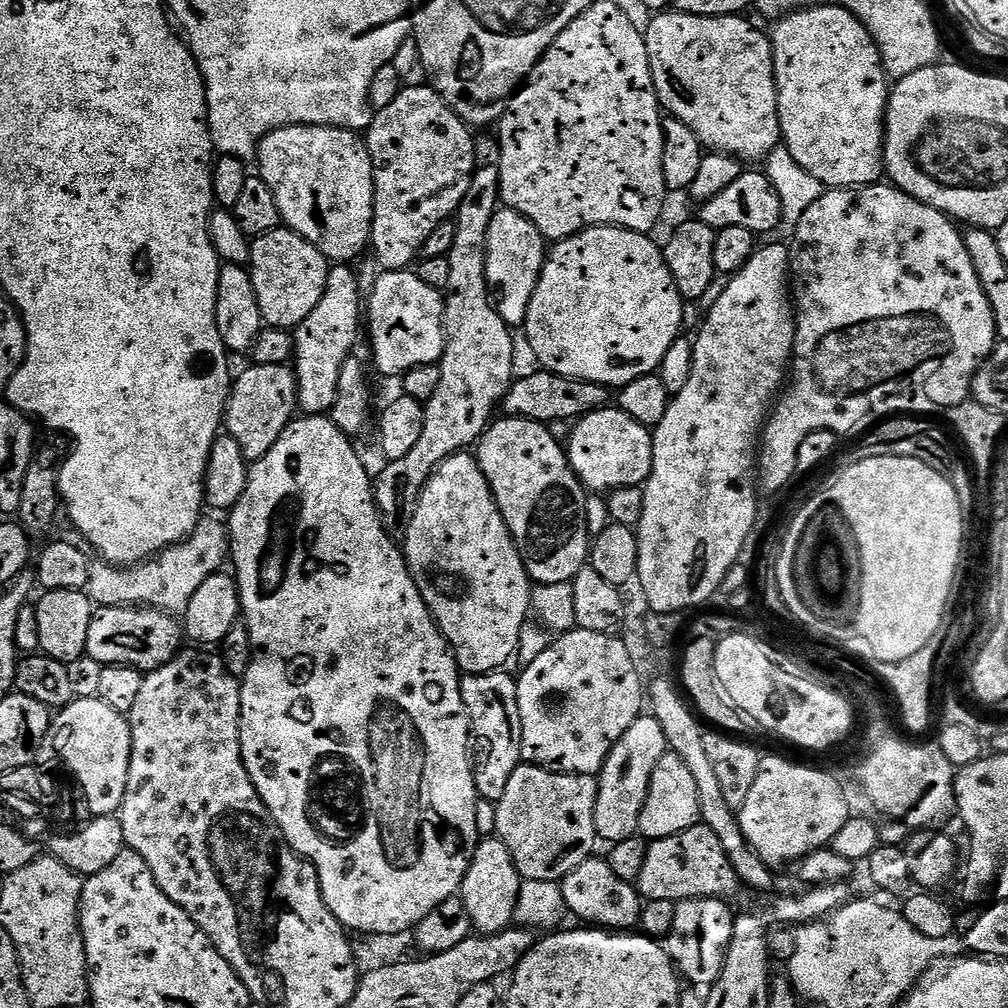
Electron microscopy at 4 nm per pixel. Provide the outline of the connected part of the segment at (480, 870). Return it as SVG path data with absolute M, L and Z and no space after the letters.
M498 838L481 839L458 893L466 906L466 914L470 914L473 929L477 933L500 932L515 921L521 883L518 870L514 866L514 858L510 850L506 850L502 841Z

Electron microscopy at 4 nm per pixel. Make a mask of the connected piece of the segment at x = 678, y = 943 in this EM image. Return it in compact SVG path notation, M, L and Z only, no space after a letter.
M682 900L676 905L674 926L666 938L666 951L672 957L679 975L687 983L688 980L692 983L689 985L710 986L724 968L734 923L734 912L728 906L723 900Z

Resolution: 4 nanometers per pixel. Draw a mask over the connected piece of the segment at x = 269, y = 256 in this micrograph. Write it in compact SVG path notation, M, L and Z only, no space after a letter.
M287 226L264 232L252 240L250 271L258 306L269 328L295 330L322 302L330 261L306 238Z

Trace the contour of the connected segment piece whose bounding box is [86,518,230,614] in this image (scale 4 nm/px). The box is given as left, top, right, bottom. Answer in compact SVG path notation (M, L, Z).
M201 519L196 529L177 544L162 549L141 564L120 567L100 558L93 563L86 589L93 605L100 608L151 606L162 612L182 614L198 586L225 567L230 556L228 529L216 520Z

